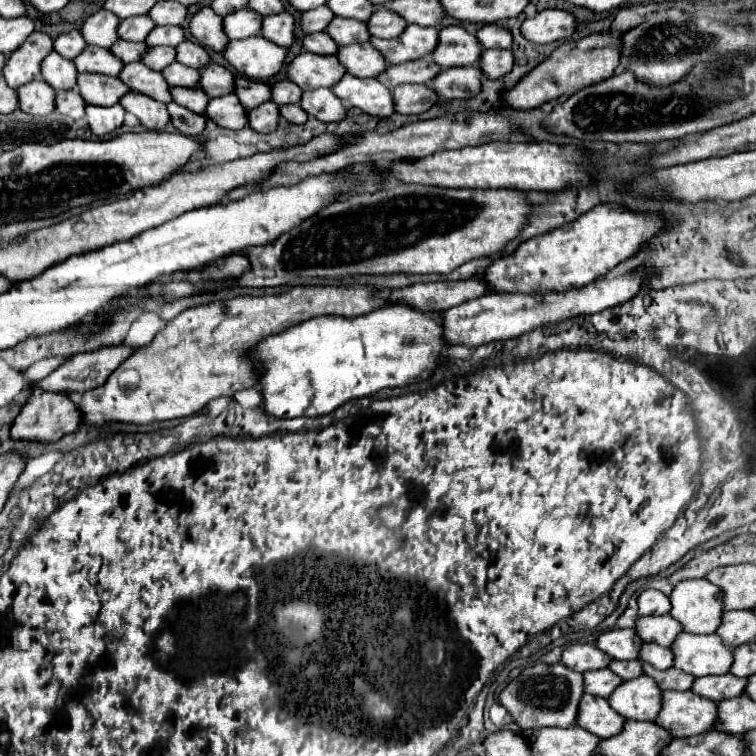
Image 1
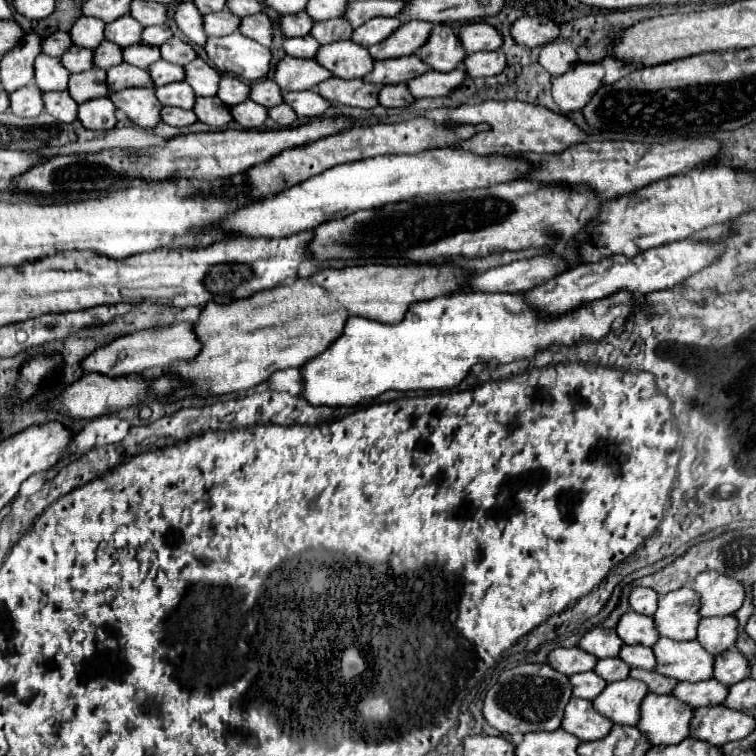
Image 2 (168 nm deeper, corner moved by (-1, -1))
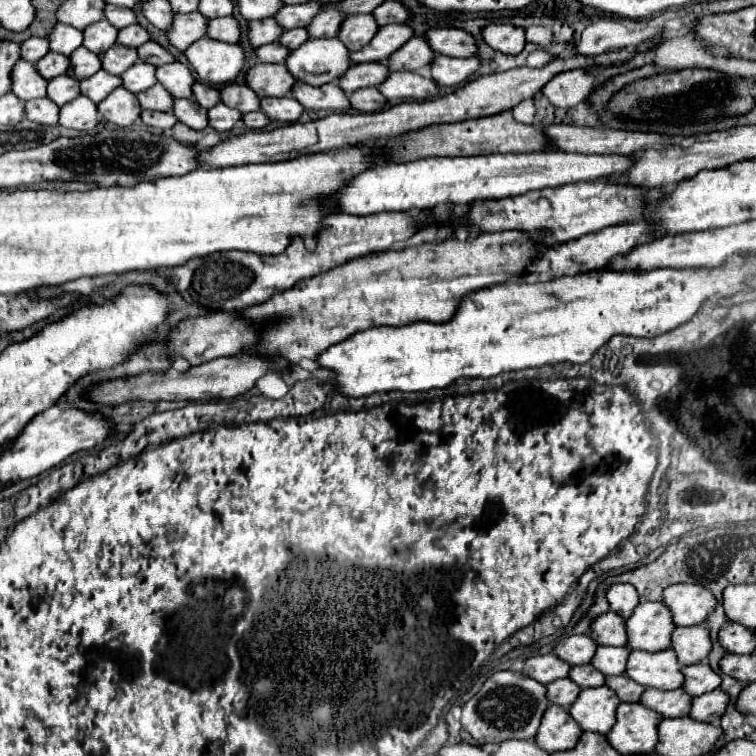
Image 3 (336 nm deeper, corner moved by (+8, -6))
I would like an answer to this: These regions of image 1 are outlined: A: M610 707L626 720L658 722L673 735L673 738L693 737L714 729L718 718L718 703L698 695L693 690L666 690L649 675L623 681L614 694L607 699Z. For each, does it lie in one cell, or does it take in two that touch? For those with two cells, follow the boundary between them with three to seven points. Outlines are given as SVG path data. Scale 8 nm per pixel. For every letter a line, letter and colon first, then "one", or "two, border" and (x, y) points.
A: two, border (663, 691), (661, 708), (655, 717), (656, 721)

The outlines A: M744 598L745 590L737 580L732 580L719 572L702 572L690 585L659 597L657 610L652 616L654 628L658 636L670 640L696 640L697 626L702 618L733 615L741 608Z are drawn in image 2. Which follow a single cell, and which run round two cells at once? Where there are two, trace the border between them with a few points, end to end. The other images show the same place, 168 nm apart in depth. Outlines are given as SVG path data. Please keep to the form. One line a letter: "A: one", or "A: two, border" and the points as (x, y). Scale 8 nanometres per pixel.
A: two, border (690, 585), (697, 595), (697, 613), (702, 617)

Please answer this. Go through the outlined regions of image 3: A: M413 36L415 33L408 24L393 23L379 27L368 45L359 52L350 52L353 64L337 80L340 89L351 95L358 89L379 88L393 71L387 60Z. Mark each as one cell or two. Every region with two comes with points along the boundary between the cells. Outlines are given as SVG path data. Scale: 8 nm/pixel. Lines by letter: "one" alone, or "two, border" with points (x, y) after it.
A: two, border (386, 62), (368, 61), (353, 64)

